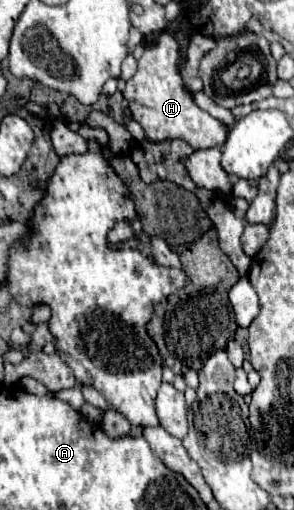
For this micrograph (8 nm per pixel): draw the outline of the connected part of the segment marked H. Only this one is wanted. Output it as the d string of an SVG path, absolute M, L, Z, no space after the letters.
M160 33L158 39L154 41L154 45L148 45L138 61L138 71L134 73L132 79L126 81L126 89L124 89L124 99L130 103L130 111L134 115L134 121L138 121L146 133L146 139L150 143L162 143L168 139L182 139L186 141L192 149L210 149L210 147L222 147L228 135L228 127L214 119L210 113L202 111L196 103L192 93L186 89L180 69L178 69L178 43L170 33Z

